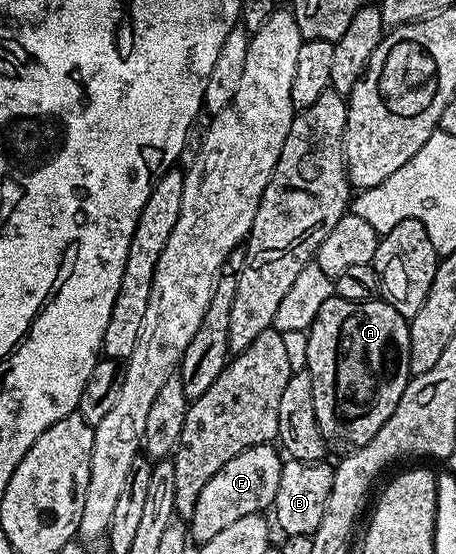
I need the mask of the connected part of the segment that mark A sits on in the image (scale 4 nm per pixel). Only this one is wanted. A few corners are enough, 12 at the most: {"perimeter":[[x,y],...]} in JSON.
{"perimeter":[[382,298],[317,309],[305,369],[321,433],[364,447],[411,374]]}

